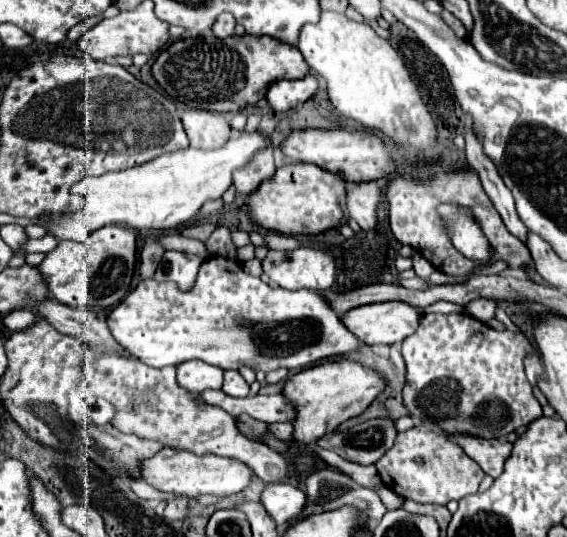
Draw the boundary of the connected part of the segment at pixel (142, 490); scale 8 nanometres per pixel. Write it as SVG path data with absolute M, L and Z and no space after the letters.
M129 477L128 482L131 485L134 493L136 493L136 495L138 495L140 498L167 500L170 497L176 497L175 495L163 493L152 486L149 486L140 478Z

